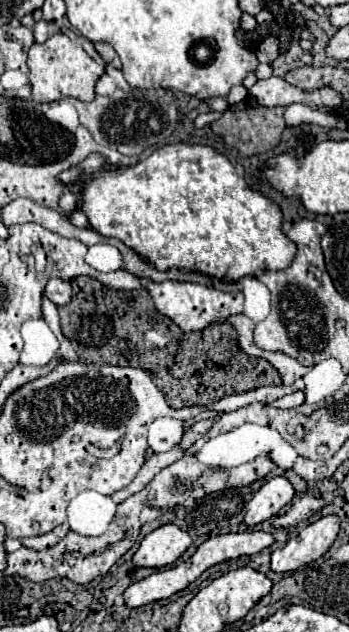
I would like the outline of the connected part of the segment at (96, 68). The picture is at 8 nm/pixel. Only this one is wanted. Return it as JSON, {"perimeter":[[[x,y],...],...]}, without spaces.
{"perimeter":[[[57,33],[45,43],[33,43],[29,49],[29,79],[33,87],[35,101],[57,101],[61,97],[75,97],[83,103],[93,101],[95,97],[95,83],[105,73],[103,65],[97,65],[81,45],[73,43],[67,35]]]}

